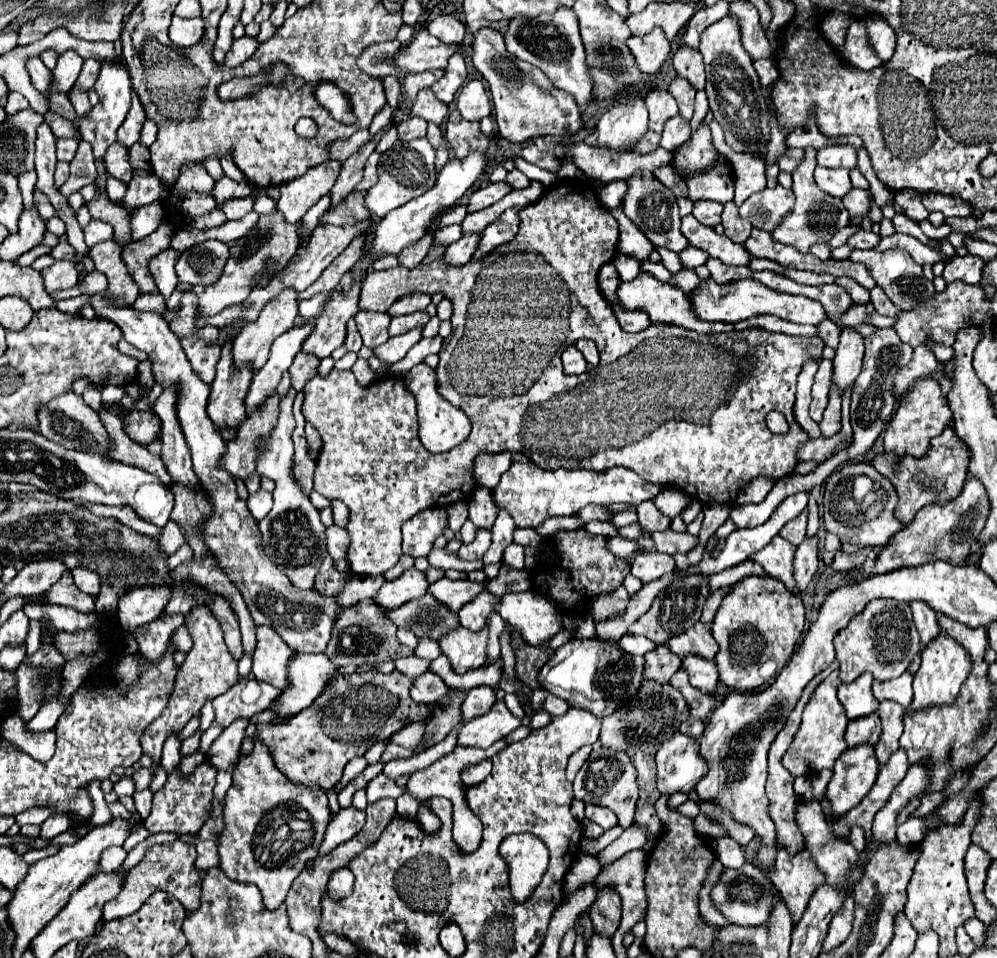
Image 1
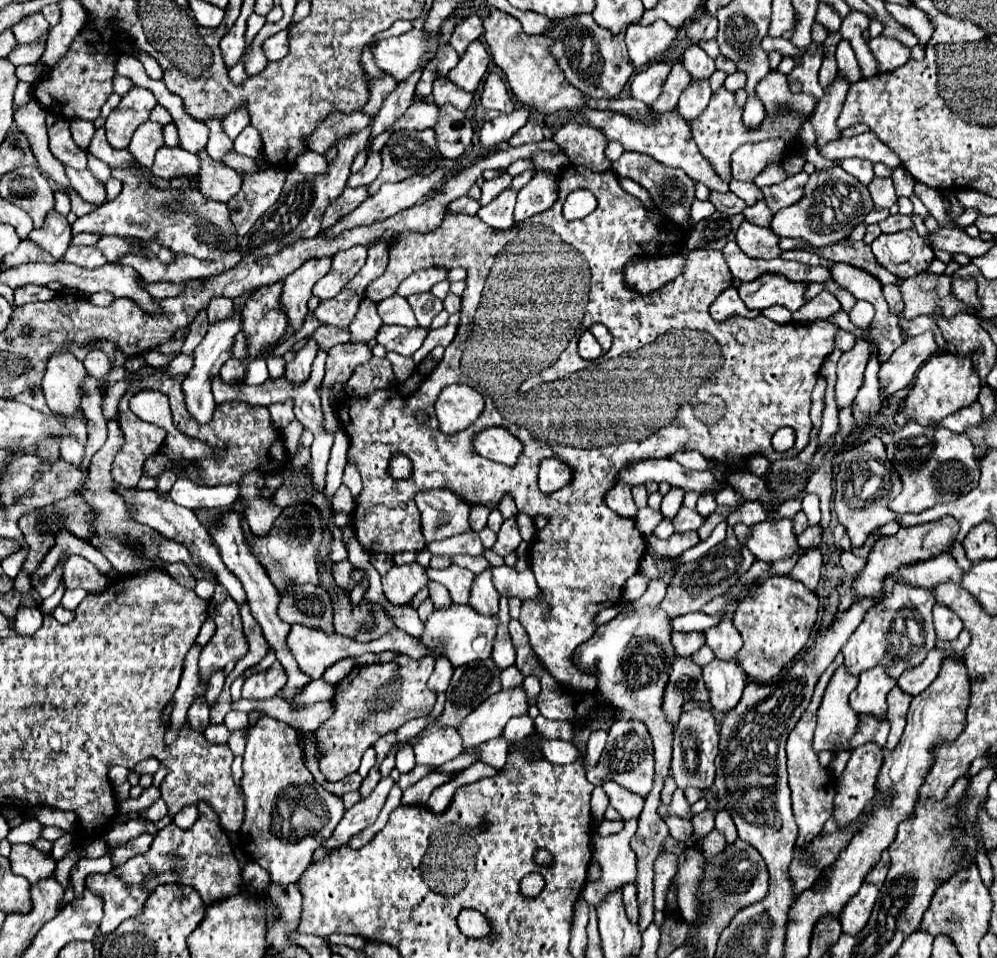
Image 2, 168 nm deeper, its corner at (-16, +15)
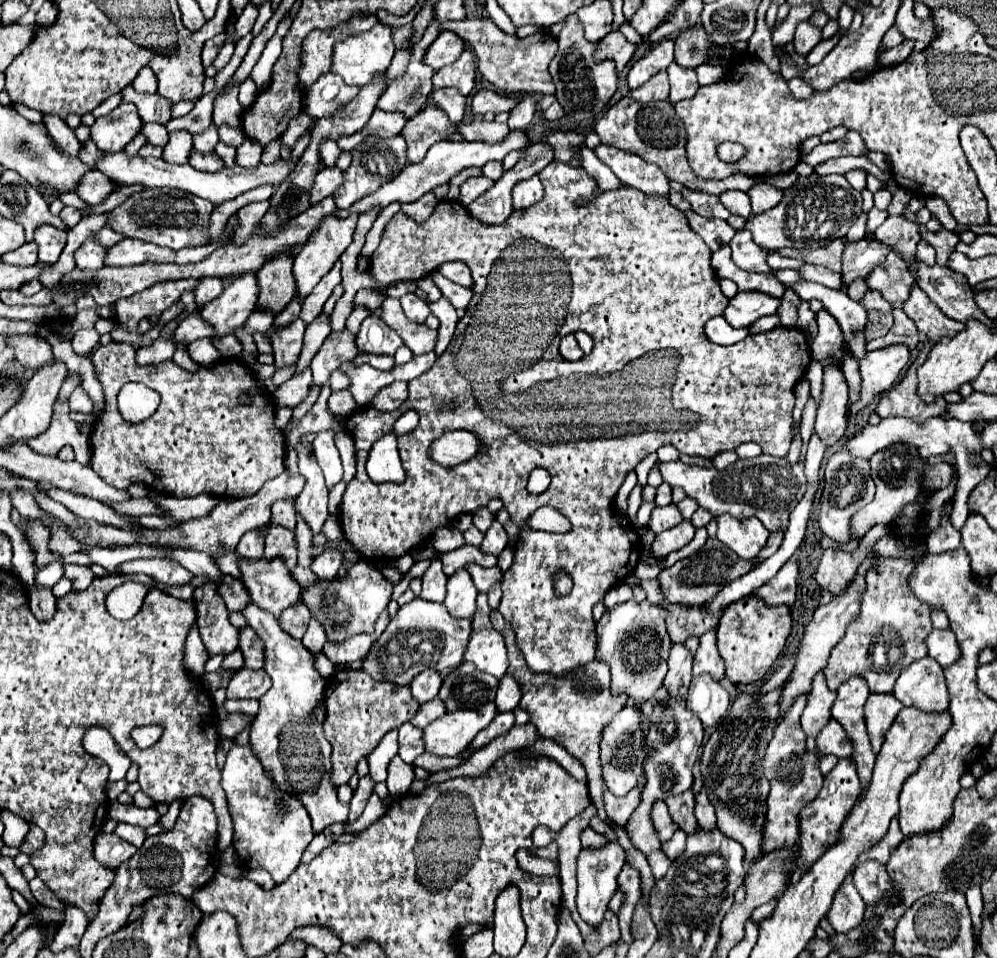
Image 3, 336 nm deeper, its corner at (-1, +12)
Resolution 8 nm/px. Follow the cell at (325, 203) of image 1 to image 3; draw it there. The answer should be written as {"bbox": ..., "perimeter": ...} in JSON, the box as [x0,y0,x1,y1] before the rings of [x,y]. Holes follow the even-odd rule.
{"bbox":[319,140,341,168],"perimeter":[[[321,140],[319,154],[321,154],[321,160],[325,162],[325,166],[331,166],[333,168],[335,166],[335,160],[341,154],[341,150],[339,150],[339,146],[337,146],[335,140]]]}

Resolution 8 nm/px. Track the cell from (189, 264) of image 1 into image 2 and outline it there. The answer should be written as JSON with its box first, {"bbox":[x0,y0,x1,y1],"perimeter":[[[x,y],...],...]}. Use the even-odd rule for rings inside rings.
{"bbox":[72,169,238,261],"perimeter":[[[112,169],[112,177],[122,179],[122,193],[114,201],[108,201],[92,213],[76,219],[72,225],[74,233],[106,233],[118,237],[140,237],[142,241],[158,237],[158,241],[176,255],[194,255],[196,259],[208,261],[220,259],[224,253],[236,249],[238,235],[224,203],[206,201],[200,191],[160,191],[144,181],[136,171]]]}

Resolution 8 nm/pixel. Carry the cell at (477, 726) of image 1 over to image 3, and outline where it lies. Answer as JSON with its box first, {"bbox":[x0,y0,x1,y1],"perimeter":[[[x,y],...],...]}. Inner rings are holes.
{"bbox":[423,704,495,756],"perimeter":[[[485,704],[477,710],[455,710],[437,718],[423,730],[425,752],[435,756],[457,756],[467,744],[495,718],[495,704]]]}

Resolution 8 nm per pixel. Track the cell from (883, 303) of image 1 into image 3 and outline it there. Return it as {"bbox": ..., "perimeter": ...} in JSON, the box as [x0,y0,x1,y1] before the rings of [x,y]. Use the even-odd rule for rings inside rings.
{"bbox":[861,290,893,340],"perimeter":[[[867,290],[861,306],[867,310],[867,324],[865,324],[865,340],[875,340],[885,336],[891,326],[893,326],[893,314],[891,314],[891,304],[881,296],[881,292],[875,290]]]}

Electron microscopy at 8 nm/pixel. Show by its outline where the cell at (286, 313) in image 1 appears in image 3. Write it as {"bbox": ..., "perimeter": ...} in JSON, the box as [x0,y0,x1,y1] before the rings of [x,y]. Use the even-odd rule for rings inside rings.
{"bbox":[293,214,359,298],"perimeter":[[[329,214],[321,220],[319,228],[309,236],[309,240],[305,242],[301,252],[295,256],[295,266],[293,266],[299,298],[309,296],[313,286],[333,268],[333,264],[339,260],[339,256],[353,242],[353,232],[355,232],[355,226],[357,226],[357,218],[359,218],[359,214],[349,214],[347,218],[337,218],[335,214]]]}

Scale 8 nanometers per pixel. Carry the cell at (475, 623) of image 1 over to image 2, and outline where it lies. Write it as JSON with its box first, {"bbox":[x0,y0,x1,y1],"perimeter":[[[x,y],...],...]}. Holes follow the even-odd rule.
{"bbox":[470,571,500,615],"perimeter":[[[484,571],[484,573],[476,575],[476,581],[472,585],[470,605],[480,615],[496,615],[498,613],[498,601],[500,601],[500,593],[496,591],[496,587],[492,583],[492,573]]]}

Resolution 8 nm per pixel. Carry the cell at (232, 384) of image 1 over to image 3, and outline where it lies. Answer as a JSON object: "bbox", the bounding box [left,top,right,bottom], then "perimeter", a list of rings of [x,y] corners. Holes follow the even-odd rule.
{"bbox":[257,252,297,314],"perimeter":[[[281,252],[271,262],[257,272],[259,278],[259,308],[269,308],[279,314],[287,302],[297,294],[297,284],[293,280],[293,256],[289,252]]]}

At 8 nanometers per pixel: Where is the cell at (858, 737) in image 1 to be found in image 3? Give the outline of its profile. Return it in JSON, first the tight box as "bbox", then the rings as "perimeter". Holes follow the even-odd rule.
{"bbox":[817,720,851,758],"perimeter":[[[829,720],[829,724],[821,730],[817,736],[817,748],[821,754],[833,754],[837,758],[849,758],[851,756],[851,744],[845,736],[845,730],[837,720]]]}

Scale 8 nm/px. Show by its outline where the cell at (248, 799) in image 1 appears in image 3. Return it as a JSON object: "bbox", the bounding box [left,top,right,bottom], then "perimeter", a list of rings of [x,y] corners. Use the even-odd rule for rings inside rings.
{"bbox":[221,744,313,884],"perimeter":[[[233,744],[223,766],[221,784],[227,794],[229,812],[233,816],[233,846],[241,864],[249,868],[257,864],[259,868],[265,868],[277,884],[281,884],[299,866],[305,848],[313,840],[309,814],[297,798],[273,788],[273,782],[265,776],[261,762],[253,756],[253,752],[249,752],[249,744]]]}

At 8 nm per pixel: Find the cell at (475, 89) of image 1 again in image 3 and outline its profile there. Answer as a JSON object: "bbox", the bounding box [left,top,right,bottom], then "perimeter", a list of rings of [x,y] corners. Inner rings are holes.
{"bbox":[473,90,521,114],"perimeter":[[[481,90],[475,94],[473,98],[473,114],[501,114],[501,112],[509,112],[521,98],[515,96],[501,96],[493,90]]]}

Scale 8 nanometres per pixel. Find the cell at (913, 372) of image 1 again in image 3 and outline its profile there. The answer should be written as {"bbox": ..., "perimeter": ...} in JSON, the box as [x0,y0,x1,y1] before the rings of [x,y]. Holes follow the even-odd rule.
{"bbox":[847,346,909,416],"perimeter":[[[887,346],[881,350],[867,352],[867,356],[859,360],[859,374],[861,374],[859,400],[849,404],[847,414],[849,416],[857,414],[873,398],[889,390],[897,382],[907,362],[909,362],[909,350],[903,346]]]}

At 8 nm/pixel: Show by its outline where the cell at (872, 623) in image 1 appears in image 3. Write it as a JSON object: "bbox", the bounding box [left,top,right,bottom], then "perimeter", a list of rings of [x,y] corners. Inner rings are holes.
{"bbox":[823,556,933,694],"perimeter":[[[877,556],[875,562],[877,568],[875,570],[869,570],[867,576],[865,576],[865,582],[867,583],[867,589],[863,598],[861,598],[861,610],[859,610],[859,616],[849,622],[847,626],[847,632],[845,636],[837,642],[837,646],[831,650],[831,656],[829,656],[829,664],[827,668],[823,670],[825,674],[825,680],[827,680],[827,686],[829,690],[837,690],[845,680],[849,680],[851,676],[861,676],[863,680],[867,680],[869,684],[869,690],[875,692],[875,694],[889,694],[893,692],[893,686],[895,686],[895,680],[897,676],[901,674],[903,668],[907,668],[911,662],[915,660],[921,660],[927,656],[927,646],[925,646],[925,638],[929,636],[929,632],[933,630],[933,624],[931,624],[931,606],[917,600],[907,584],[907,578],[909,574],[915,569],[921,556],[915,556],[915,558],[885,558],[885,556]]]}

